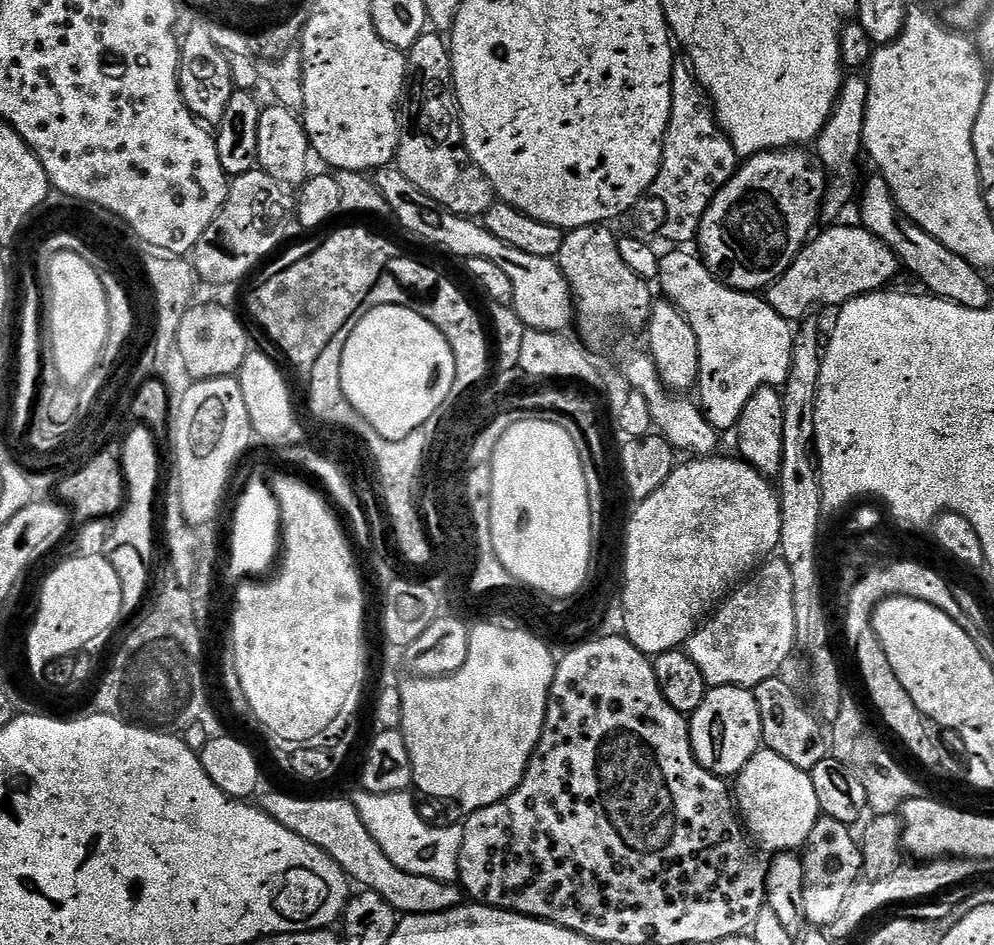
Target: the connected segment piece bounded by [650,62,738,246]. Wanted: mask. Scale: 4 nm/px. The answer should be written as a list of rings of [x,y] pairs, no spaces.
[[[676,62],[672,65],[672,105],[670,106],[670,122],[666,126],[664,135],[664,149],[660,159],[658,178],[654,178],[650,189],[651,195],[662,200],[666,206],[665,224],[661,226],[659,235],[669,240],[672,246],[688,246],[697,239],[700,230],[702,214],[710,206],[710,202],[730,182],[730,178],[736,173],[738,157],[730,138],[720,129],[720,125],[714,119],[712,102],[708,99],[708,93],[701,88],[696,80],[696,74],[691,67],[684,62]]]

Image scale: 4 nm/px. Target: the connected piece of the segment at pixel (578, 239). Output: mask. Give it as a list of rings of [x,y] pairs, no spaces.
[[[593,226],[590,228],[573,228],[564,237],[564,241],[561,244],[561,250],[558,255],[558,263],[560,270],[566,282],[568,283],[568,289],[572,291],[572,303],[574,305],[574,316],[578,321],[578,328],[580,324],[580,333],[578,333],[579,339],[583,341],[585,345],[591,346],[591,344],[604,344],[607,340],[612,340],[615,336],[623,334],[627,328],[640,328],[643,329],[648,322],[648,312],[651,310],[654,303],[654,295],[650,289],[649,281],[643,280],[638,274],[634,274],[634,270],[630,270],[630,266],[626,266],[626,262],[622,262],[622,254],[620,253],[620,242],[617,233],[611,232],[611,227],[608,226]]]

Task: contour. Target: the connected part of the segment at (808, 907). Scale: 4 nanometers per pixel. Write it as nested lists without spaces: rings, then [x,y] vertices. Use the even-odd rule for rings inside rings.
[[[821,815],[820,820],[814,826],[808,843],[802,849],[804,861],[804,918],[812,926],[831,926],[848,904],[848,897],[852,892],[860,873],[863,870],[863,854],[857,837],[852,837],[853,829],[847,824],[838,822],[834,818]]]

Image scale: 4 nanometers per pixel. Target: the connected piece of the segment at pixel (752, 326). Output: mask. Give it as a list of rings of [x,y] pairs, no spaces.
[[[668,250],[660,258],[656,280],[662,291],[663,299],[668,300],[690,322],[690,330],[698,337],[698,354],[700,355],[700,379],[698,381],[698,403],[700,411],[721,434],[731,433],[740,421],[746,402],[760,388],[783,389],[790,374],[792,357],[792,338],[794,328],[783,320],[763,295],[751,292],[739,292],[723,284],[713,276],[704,265],[704,261],[692,250]]]

